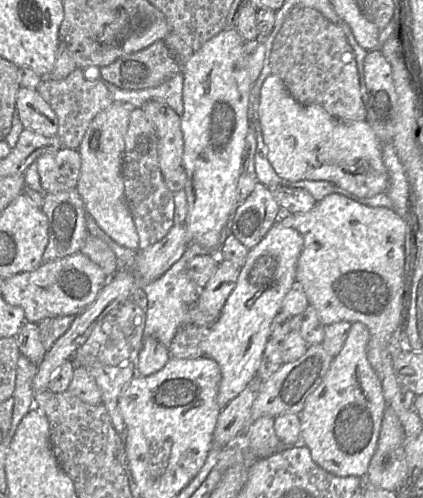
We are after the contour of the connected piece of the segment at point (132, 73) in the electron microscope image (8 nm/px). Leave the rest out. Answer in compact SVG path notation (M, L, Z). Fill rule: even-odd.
M159 40L99 68L99 77L121 89L143 90L157 87L181 71L182 65Z

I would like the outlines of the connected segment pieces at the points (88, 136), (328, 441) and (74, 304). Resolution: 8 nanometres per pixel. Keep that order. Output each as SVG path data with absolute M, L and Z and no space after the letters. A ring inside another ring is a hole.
M114 102L92 120L77 149L81 156L81 171L76 188L86 212L113 241L123 247L139 250L139 238L126 202L122 177L125 135L130 111L128 106Z
M361 322L351 323L341 351L333 358L330 368L320 385L308 396L300 417L300 443L310 451L312 460L325 471L339 476L365 478L376 450L384 412L387 408L381 382L367 359L369 330Z
M79 251L4 279L1 294L9 304L24 310L26 321L38 323L47 317L79 314L95 301L107 281L103 270Z

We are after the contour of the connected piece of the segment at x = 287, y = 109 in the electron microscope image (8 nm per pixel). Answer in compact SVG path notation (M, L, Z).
M274 74L262 84L259 118L268 160L279 177L288 181L328 181L358 197L387 191L389 176L383 162L383 144L366 121L342 122L318 104L299 103Z

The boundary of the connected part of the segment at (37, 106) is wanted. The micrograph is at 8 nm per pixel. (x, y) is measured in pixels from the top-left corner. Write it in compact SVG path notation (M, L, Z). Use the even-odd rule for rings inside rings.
M20 88L16 96L16 108L25 129L46 137L58 132L58 118L37 89Z

